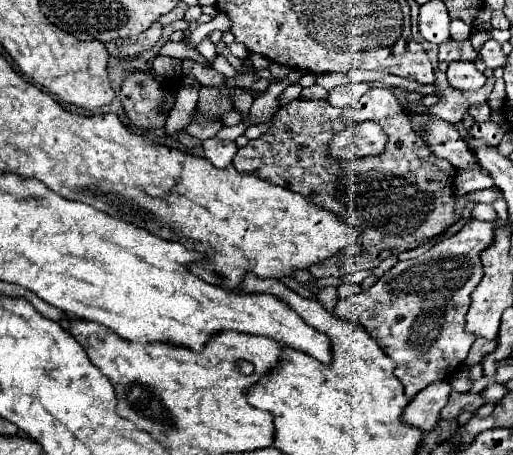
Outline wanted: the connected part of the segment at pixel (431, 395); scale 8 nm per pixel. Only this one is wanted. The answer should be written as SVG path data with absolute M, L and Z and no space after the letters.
M449 379L427 385L427 389L419 391L417 397L403 409L401 421L419 429L421 433L429 433L439 419L439 411L447 405L447 397L451 393Z

